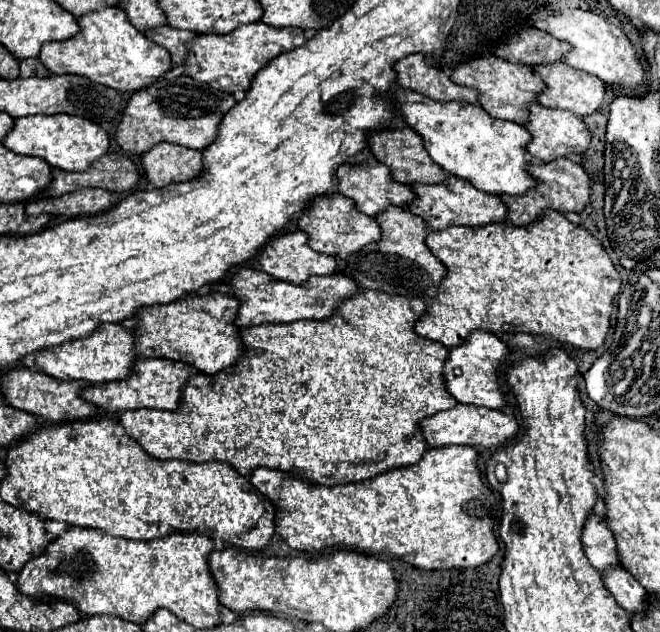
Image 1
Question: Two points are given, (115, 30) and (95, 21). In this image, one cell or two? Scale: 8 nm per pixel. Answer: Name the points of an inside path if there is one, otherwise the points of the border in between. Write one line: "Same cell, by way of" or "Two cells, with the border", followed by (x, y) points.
Same cell, by way of (105, 27)

